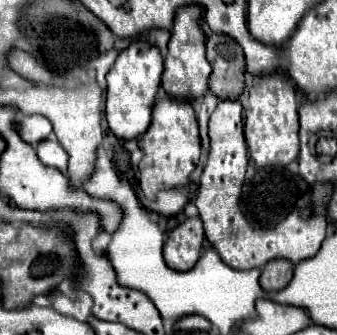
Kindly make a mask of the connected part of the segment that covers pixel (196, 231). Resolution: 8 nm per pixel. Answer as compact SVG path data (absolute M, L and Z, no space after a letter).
M199 216L187 218L183 224L179 224L175 230L171 230L167 236L167 242L163 246L165 264L179 272L191 270L201 256L203 240L205 240L205 236L203 236L201 218Z

